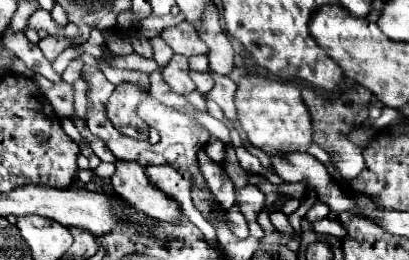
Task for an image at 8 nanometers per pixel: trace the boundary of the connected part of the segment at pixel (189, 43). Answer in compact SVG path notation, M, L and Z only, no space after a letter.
M187 21L181 23L179 27L163 29L161 31L161 39L173 49L173 53L181 53L185 57L209 53L209 47L199 39L197 31Z

